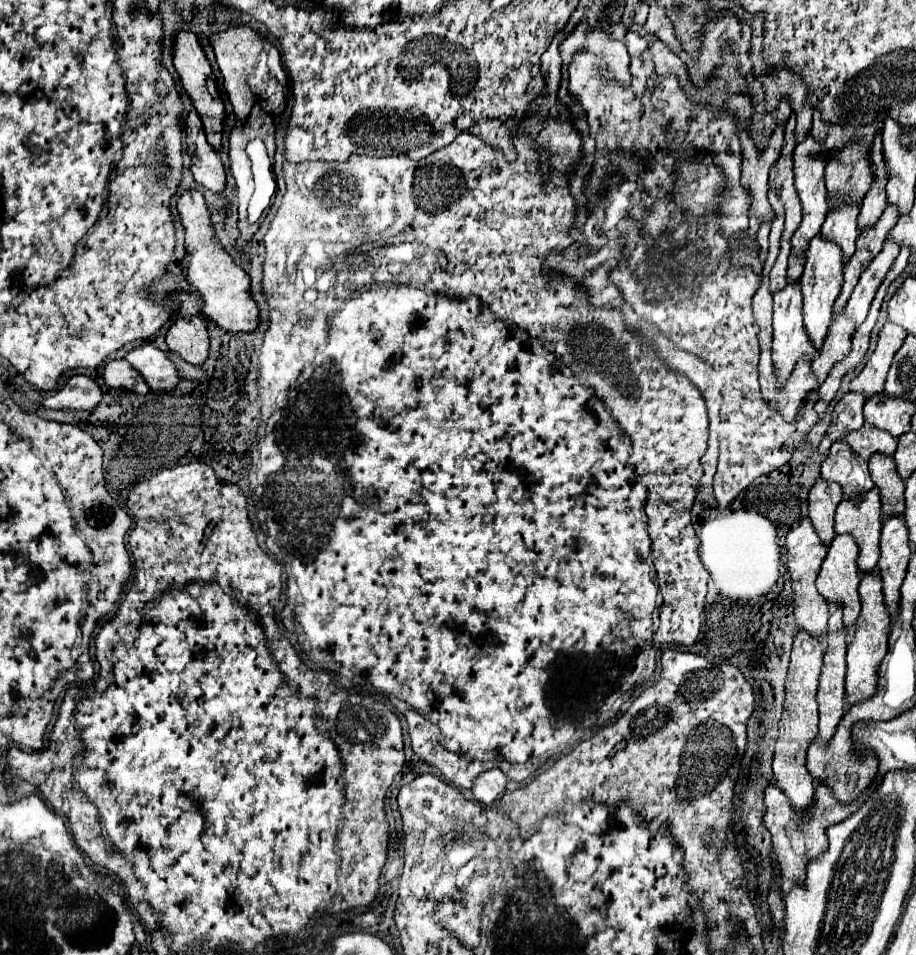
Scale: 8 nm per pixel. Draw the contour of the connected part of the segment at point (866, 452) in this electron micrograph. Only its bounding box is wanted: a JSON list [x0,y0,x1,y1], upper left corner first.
[845,426,897,458]

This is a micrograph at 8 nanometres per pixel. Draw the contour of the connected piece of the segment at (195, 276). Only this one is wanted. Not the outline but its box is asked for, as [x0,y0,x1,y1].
[177,188,259,332]

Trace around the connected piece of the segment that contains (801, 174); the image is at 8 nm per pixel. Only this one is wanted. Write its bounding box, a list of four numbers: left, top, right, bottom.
[787,134,829,282]

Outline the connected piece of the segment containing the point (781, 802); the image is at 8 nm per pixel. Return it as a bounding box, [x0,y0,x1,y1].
[763,782,865,882]

